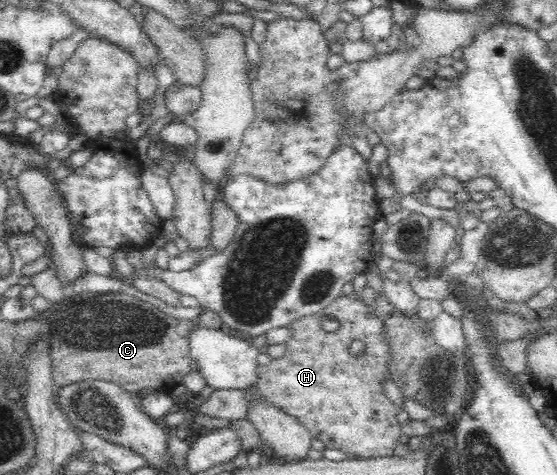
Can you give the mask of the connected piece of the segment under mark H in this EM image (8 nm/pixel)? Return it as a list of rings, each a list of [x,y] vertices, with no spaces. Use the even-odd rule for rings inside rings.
[[[359,293],[342,295],[323,310],[312,315],[293,319],[285,328],[289,332],[287,341],[283,343],[283,355],[277,359],[270,359],[267,365],[258,365],[259,381],[255,389],[247,390],[215,390],[207,401],[196,411],[222,421],[247,420],[248,413],[259,404],[273,406],[283,411],[283,414],[295,418],[311,438],[322,441],[326,449],[339,449],[340,451],[362,455],[362,457],[375,458],[391,456],[398,438],[402,435],[401,425],[397,422],[398,409],[387,398],[387,385],[392,381],[390,363],[392,362],[392,347],[388,339],[389,330],[386,320],[377,318],[377,311],[371,305],[365,305]],[[334,315],[340,322],[340,328],[333,333],[327,333],[320,325],[321,317]],[[355,339],[366,344],[366,350],[361,357],[348,353],[348,344]]]

